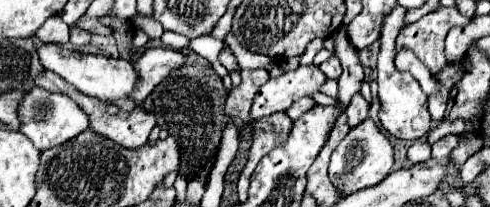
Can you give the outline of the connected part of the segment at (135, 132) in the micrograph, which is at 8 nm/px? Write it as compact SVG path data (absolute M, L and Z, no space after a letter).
M45 72L41 78L37 78L37 86L47 88L49 92L67 94L89 116L89 124L91 124L89 130L99 134L99 136L103 136L103 138L113 140L119 146L125 146L125 148L139 148L139 146L143 146L147 142L153 126L155 126L155 116L153 114L149 114L145 110L139 110L139 108L135 108L133 112L123 112L117 106L109 106L105 102L97 102L95 98L89 98L87 94L81 94L75 86L69 86L61 76L57 76L53 72Z

